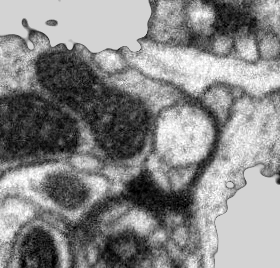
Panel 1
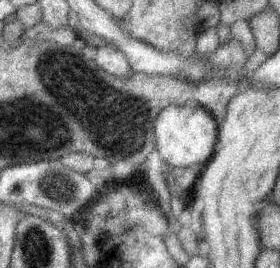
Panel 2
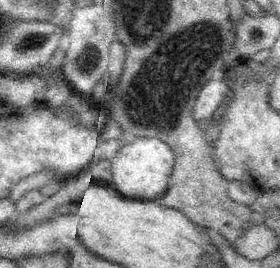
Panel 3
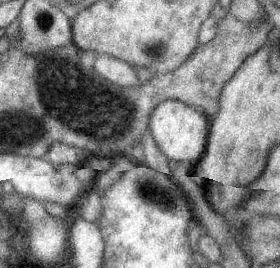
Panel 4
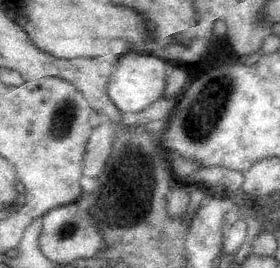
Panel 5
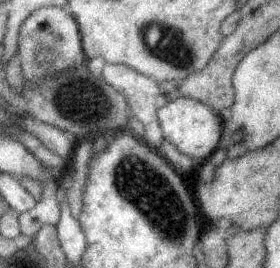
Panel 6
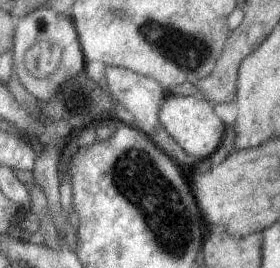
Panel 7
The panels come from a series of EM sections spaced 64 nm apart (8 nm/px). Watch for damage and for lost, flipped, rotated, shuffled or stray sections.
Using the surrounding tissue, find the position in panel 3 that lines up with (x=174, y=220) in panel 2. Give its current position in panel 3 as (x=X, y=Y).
(x=53, y=180)

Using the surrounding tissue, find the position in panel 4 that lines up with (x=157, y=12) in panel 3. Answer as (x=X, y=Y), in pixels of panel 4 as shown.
(x=22, y=116)

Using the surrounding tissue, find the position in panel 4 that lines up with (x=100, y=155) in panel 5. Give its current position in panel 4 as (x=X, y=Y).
(x=115, y=79)

